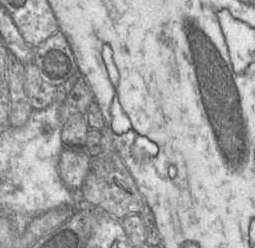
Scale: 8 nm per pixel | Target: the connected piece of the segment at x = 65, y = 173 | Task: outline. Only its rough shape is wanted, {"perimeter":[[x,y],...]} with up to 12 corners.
{"perimeter":[[64,146],[61,181],[79,191],[91,160],[85,147]]}

